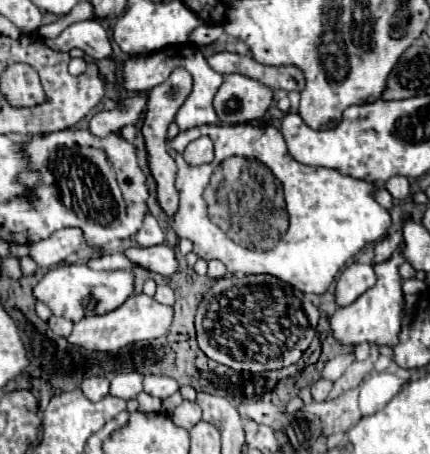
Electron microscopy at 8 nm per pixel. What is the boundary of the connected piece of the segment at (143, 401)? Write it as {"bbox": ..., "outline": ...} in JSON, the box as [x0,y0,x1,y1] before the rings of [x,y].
{"bbox":[137,393,161,413],"outline":[[[139,393],[137,401],[139,401],[139,409],[145,413],[159,413],[161,411],[161,399],[159,397],[151,397],[149,393]]]}

